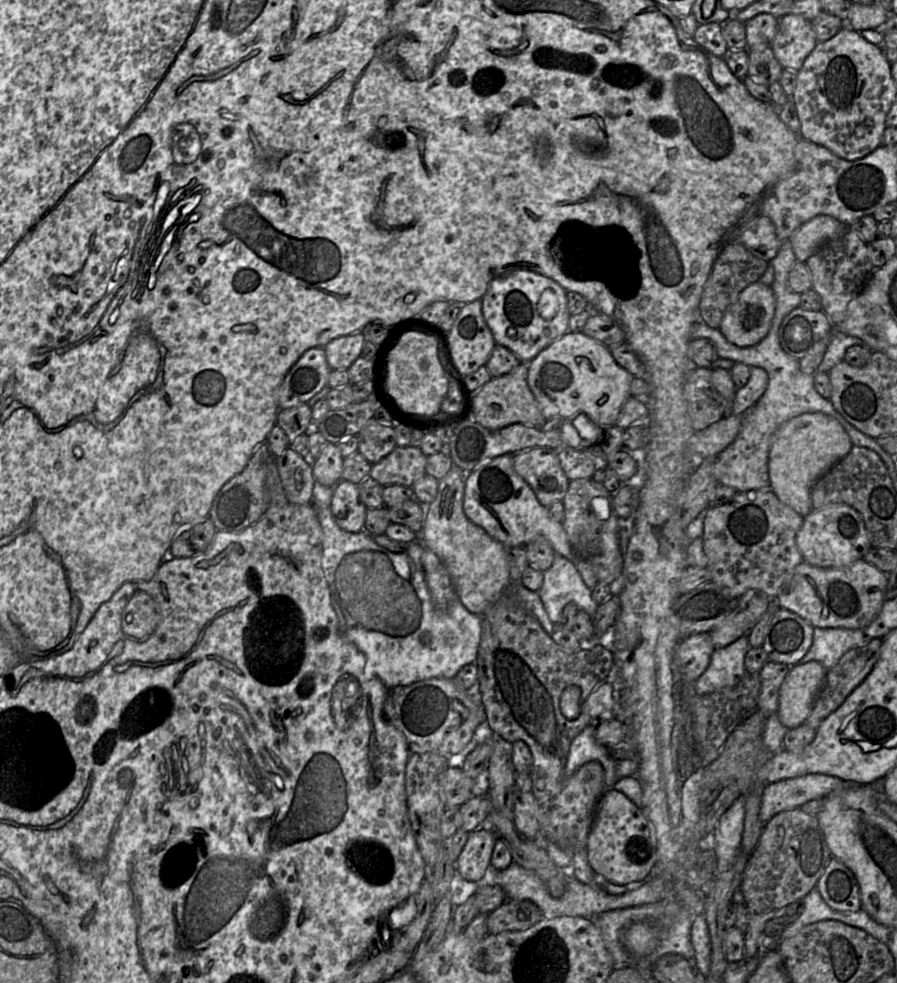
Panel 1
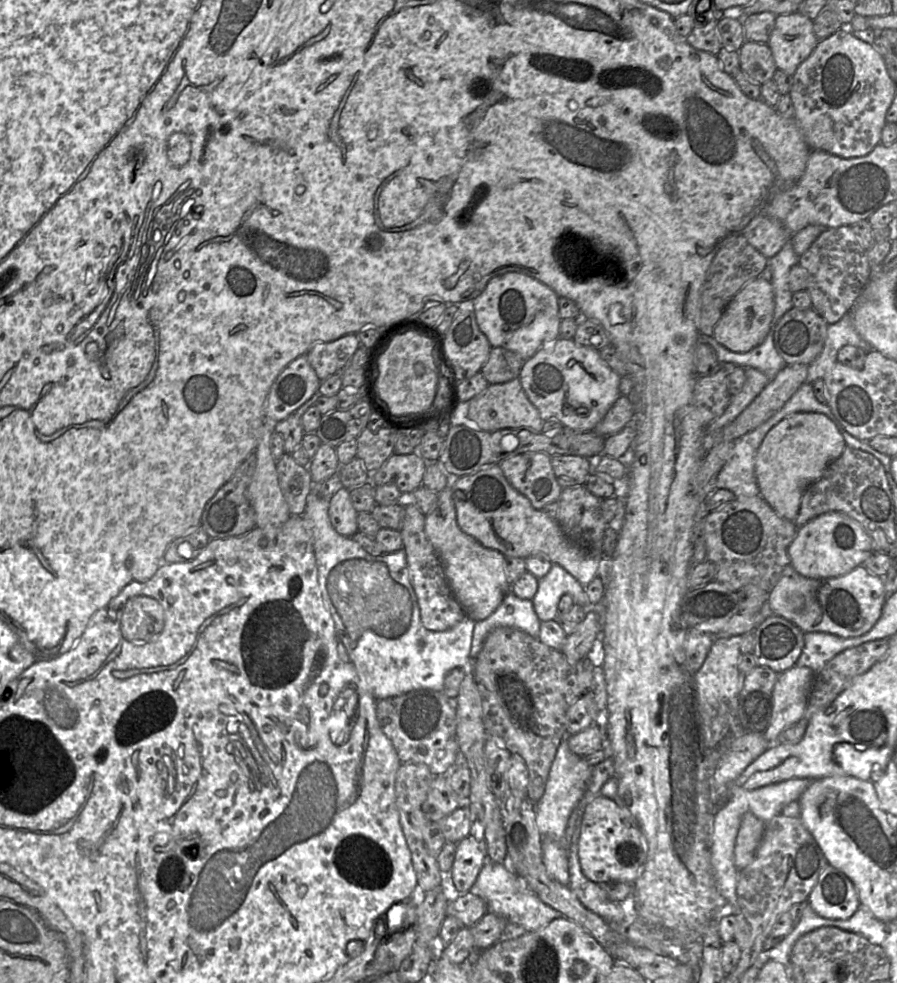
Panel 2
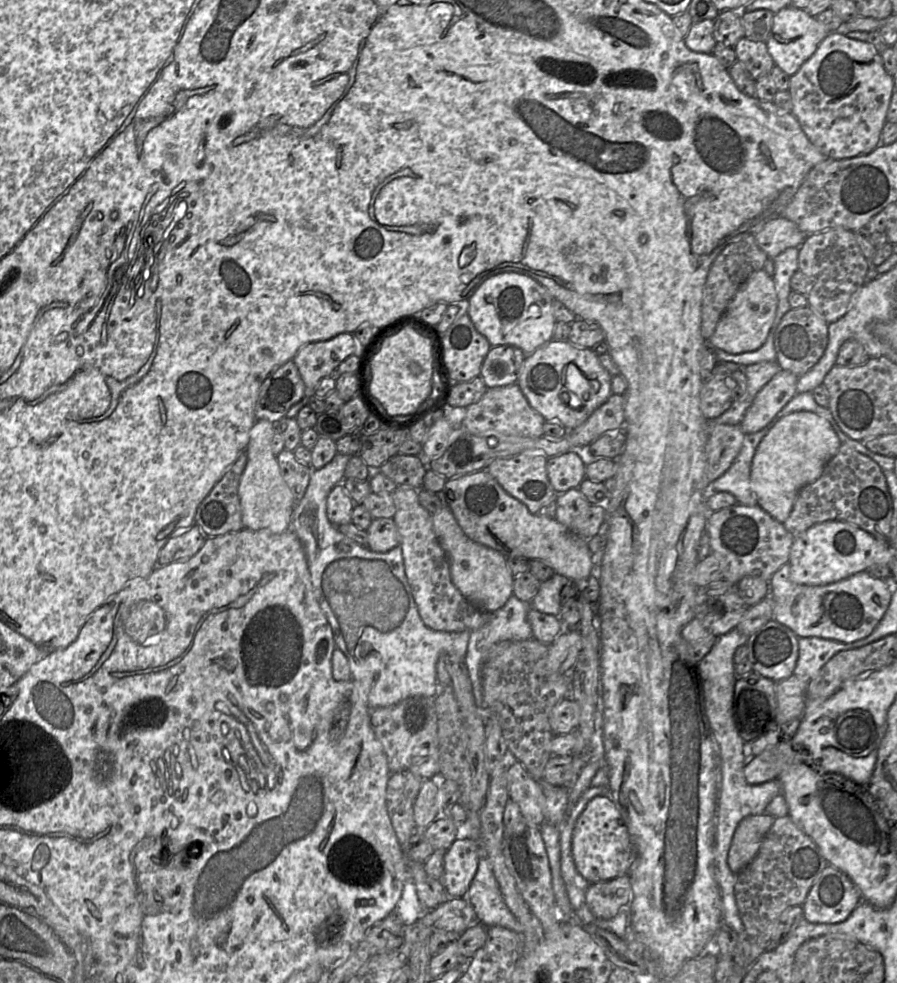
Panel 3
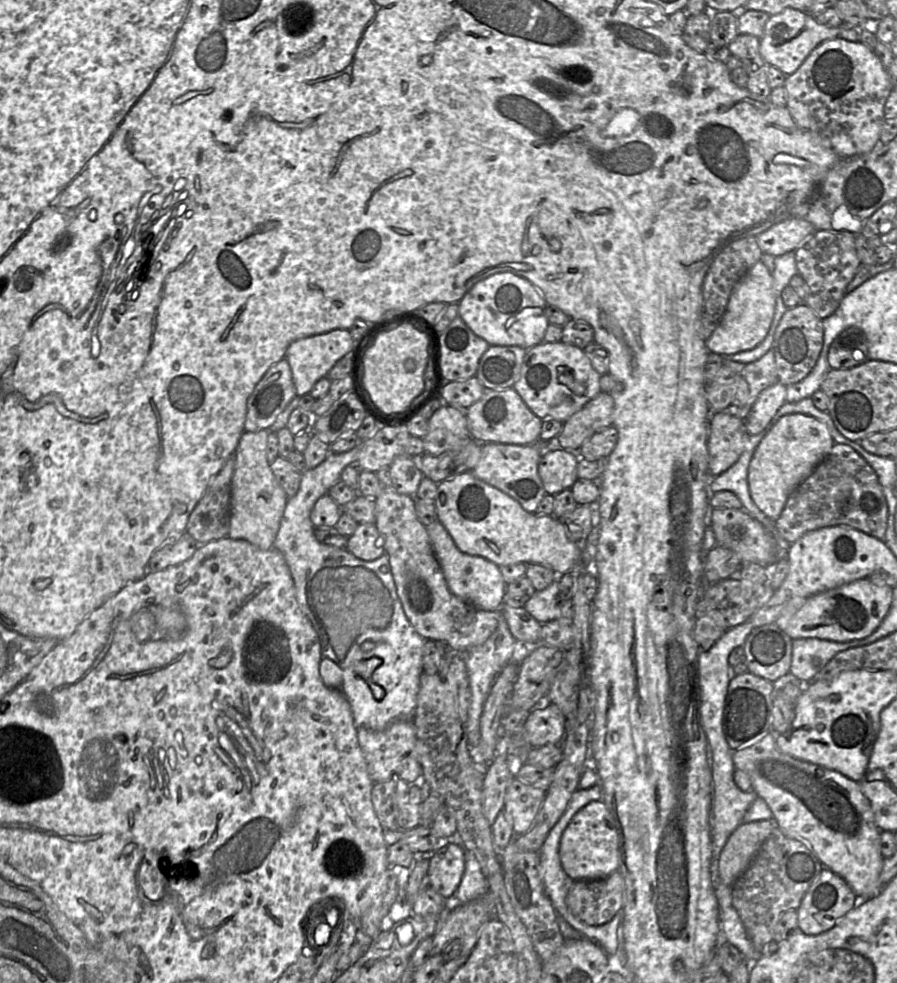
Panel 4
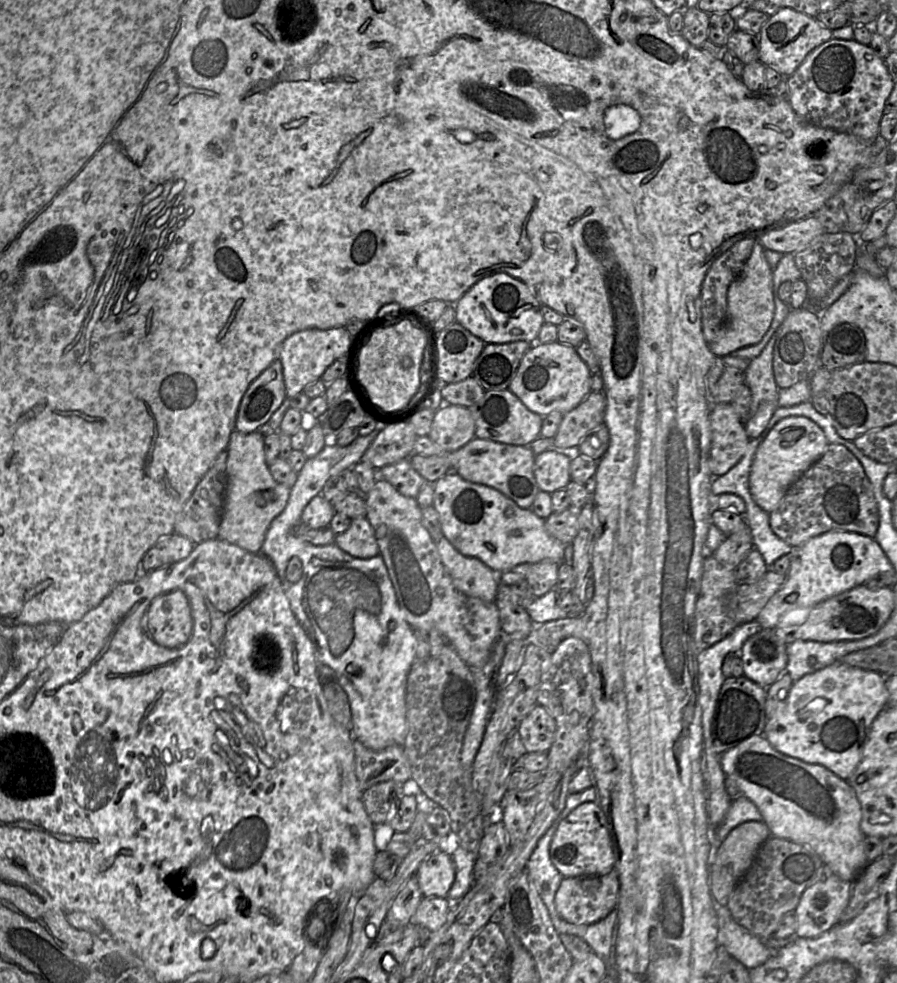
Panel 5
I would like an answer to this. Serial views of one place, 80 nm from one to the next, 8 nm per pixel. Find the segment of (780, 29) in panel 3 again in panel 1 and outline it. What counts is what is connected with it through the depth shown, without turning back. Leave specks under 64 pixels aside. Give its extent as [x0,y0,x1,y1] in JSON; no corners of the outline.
[770,13,817,71]

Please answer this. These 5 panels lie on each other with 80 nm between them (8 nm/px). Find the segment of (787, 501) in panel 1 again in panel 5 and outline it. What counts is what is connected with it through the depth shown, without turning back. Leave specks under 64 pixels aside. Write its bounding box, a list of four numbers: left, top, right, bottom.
[749,416,828,514]

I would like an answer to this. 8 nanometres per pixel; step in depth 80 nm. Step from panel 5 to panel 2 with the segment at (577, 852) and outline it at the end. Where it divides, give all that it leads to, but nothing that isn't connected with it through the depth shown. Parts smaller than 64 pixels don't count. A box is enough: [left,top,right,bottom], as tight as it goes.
[578,794,647,883]

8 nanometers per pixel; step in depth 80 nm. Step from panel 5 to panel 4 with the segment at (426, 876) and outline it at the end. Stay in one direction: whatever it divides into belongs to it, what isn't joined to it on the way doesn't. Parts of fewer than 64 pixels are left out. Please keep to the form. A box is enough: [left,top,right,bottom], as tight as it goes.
[428,842,464,899]

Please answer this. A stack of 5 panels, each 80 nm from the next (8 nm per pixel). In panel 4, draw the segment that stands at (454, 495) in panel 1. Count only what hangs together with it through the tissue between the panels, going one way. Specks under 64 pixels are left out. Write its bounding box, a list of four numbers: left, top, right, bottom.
[426,520,507,611]

